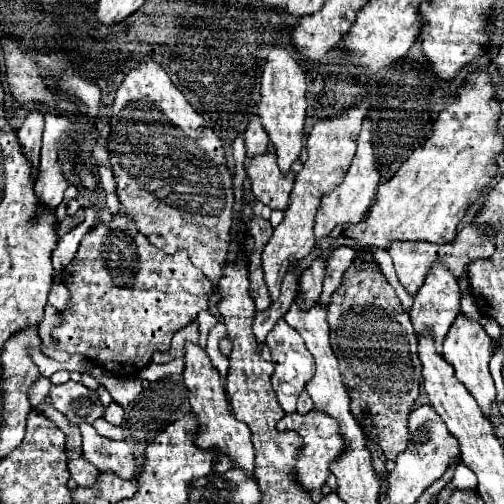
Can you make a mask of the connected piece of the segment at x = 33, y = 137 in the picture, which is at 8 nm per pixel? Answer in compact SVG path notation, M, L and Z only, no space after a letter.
M31 110L23 126L19 128L19 142L23 146L23 152L31 158L35 166L39 166L39 150L41 150L41 134L43 134L43 114L39 110Z

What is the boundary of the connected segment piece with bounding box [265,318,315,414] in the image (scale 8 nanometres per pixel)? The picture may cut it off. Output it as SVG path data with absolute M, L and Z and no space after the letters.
M279 318L279 322L271 330L271 334L267 334L265 342L267 342L269 350L271 350L271 358L273 358L273 364L275 364L275 372L271 376L273 390L277 394L277 400L279 400L281 408L287 414L291 414L291 412L295 412L297 396L301 394L301 390L305 388L305 382L315 372L315 362L313 362L311 354L307 354L307 348L303 346L303 338L299 338L299 334L295 330L291 330L291 326L287 326L285 318Z

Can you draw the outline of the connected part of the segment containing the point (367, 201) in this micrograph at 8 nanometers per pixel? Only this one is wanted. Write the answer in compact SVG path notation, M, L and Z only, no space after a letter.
M371 118L363 120L361 132L355 136L355 144L357 144L357 152L355 152L355 158L351 160L351 166L345 170L343 182L339 186L335 186L335 190L323 198L321 208L317 212L315 238L319 238L319 240L323 236L327 236L337 224L357 224L367 214L367 210L373 206L381 174L379 174L375 148L373 148L373 122L371 122Z

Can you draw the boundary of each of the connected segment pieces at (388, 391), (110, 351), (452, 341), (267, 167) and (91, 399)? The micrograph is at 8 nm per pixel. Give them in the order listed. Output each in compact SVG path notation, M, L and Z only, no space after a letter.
M363 254L363 264L351 262L345 270L343 282L333 292L327 306L327 322L331 328L331 348L339 360L343 384L351 396L351 412L361 420L361 412L369 408L373 422L369 434L381 444L385 458L395 460L409 442L407 418L419 396L421 364L409 312L403 310L373 254Z
M123 212L113 214L109 226L101 222L83 236L73 262L61 270L61 278L71 292L71 302L67 314L63 314L61 326L51 332L53 338L59 340L61 350L83 354L91 362L99 362L97 366L119 376L137 374L151 362L157 350L167 352L171 336L179 328L195 322L197 314L209 308L209 298L213 294L211 280L191 264L185 252L165 254L151 246Z
M457 314L453 326L449 328L445 342L443 342L443 358L455 368L455 376L465 384L465 388L471 392L471 396L481 406L483 414L489 416L491 404L495 400L495 384L489 372L489 360L495 352L495 340L485 332L479 320L469 320L465 314Z
M265 150L245 164L245 172L251 178L251 190L255 198L269 208L285 210L289 204L289 192L293 188L293 174L283 174L275 162L275 150Z
M73 380L59 386L51 386L47 402L59 412L63 412L73 424L93 424L97 418L103 416L105 410L97 390L91 390L85 384Z

